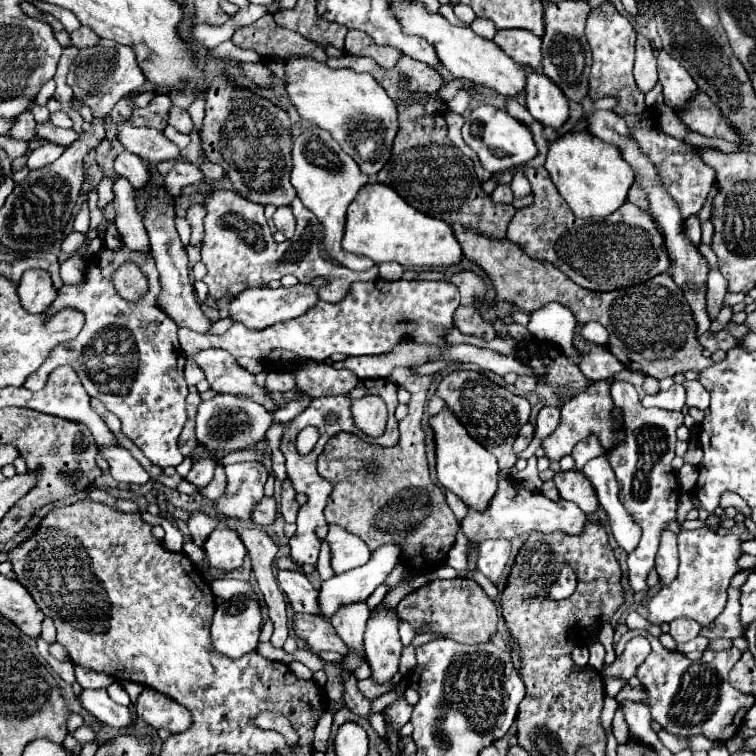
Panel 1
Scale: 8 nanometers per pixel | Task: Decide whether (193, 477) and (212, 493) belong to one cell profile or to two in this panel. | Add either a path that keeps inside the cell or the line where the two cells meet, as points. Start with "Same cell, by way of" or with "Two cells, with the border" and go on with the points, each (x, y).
Two cells, with the border (201, 492), (202, 489), (204, 489), (204, 487), (207, 487), (210, 484), (210, 481), (214, 478), (217, 463)

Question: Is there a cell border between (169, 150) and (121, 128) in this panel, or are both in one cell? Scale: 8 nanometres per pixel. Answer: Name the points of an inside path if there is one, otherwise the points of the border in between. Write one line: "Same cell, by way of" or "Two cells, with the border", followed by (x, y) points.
Same cell, by way of (145, 135)

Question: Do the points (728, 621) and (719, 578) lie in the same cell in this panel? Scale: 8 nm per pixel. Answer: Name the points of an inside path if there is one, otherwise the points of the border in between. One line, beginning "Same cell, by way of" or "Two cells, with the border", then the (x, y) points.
Two cells, with the border (703, 628), (713, 623), (722, 614), (727, 603), (728, 587), (734, 575), (743, 570)

